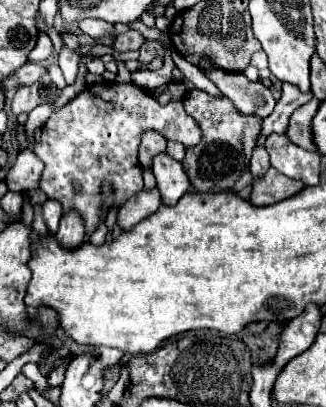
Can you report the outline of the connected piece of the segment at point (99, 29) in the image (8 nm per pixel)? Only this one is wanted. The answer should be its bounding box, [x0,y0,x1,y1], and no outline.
[80,20,116,40]

